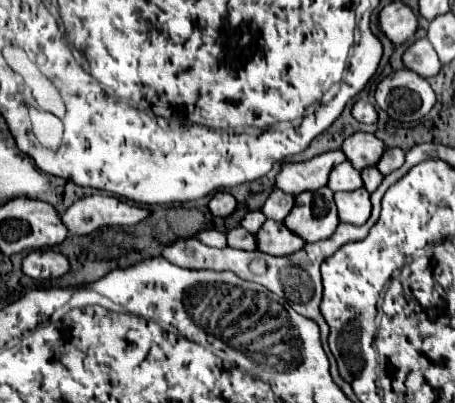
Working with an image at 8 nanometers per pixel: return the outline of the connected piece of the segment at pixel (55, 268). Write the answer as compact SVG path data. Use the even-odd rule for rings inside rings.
M45 248L45 250L33 250L33 252L29 252L23 258L23 262L21 262L21 270L29 278L51 280L51 278L63 276L69 270L69 262L57 250Z

